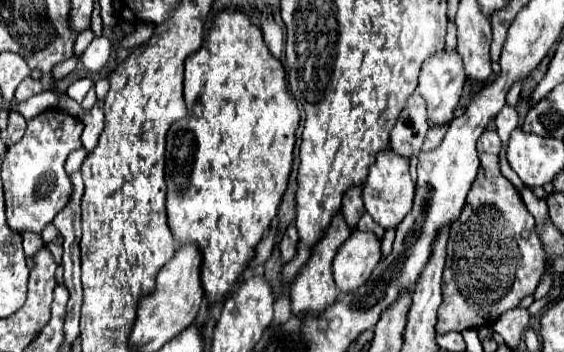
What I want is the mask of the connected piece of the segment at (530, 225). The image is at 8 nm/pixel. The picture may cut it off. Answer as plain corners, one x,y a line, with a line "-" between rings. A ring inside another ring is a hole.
484,131
478,139
478,157
480,169
476,181
472,183
464,209
460,217
450,225
450,239
448,239
448,259
442,277
442,305
438,309
438,323
436,333
450,333
450,331
464,331
464,329
480,329
490,327
502,313
516,309
526,295
532,295
542,279
546,253
542,253
542,245
538,245
538,237
534,237
534,217
526,209
520,193
516,187
500,173
500,137
498,133

